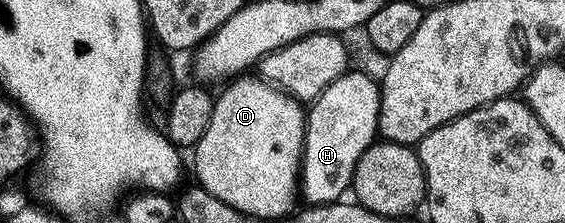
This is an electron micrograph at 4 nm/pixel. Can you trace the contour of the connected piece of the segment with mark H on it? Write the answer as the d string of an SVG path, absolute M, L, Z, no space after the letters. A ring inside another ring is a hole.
M352 69L342 74L321 96L310 103L306 111L307 135L303 137L303 164L301 167L301 198L304 203L313 206L324 206L326 202L338 202L348 193L355 177L357 160L371 147L379 134L379 87L367 74Z

